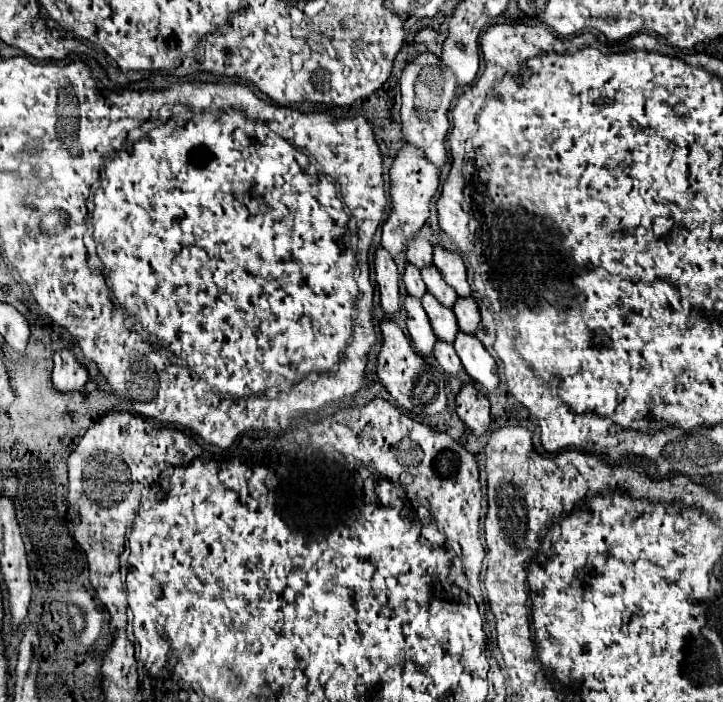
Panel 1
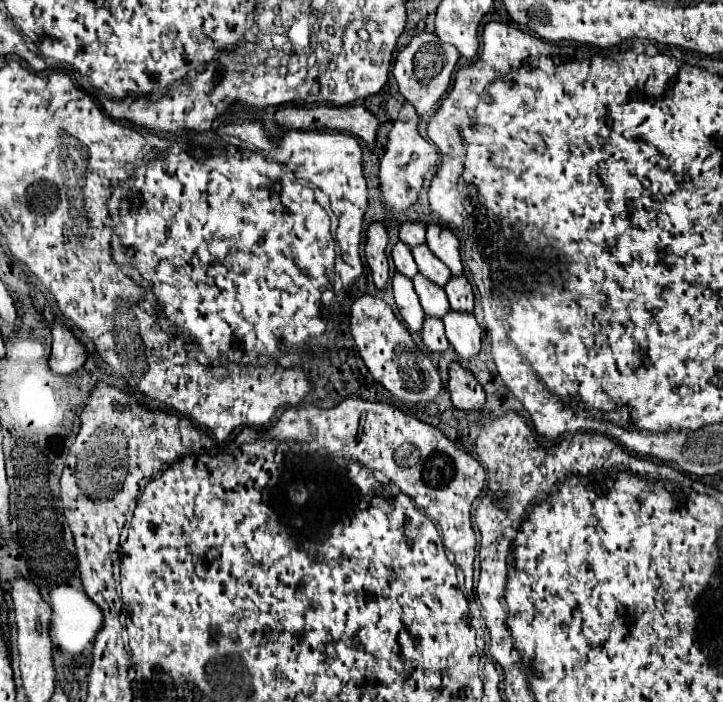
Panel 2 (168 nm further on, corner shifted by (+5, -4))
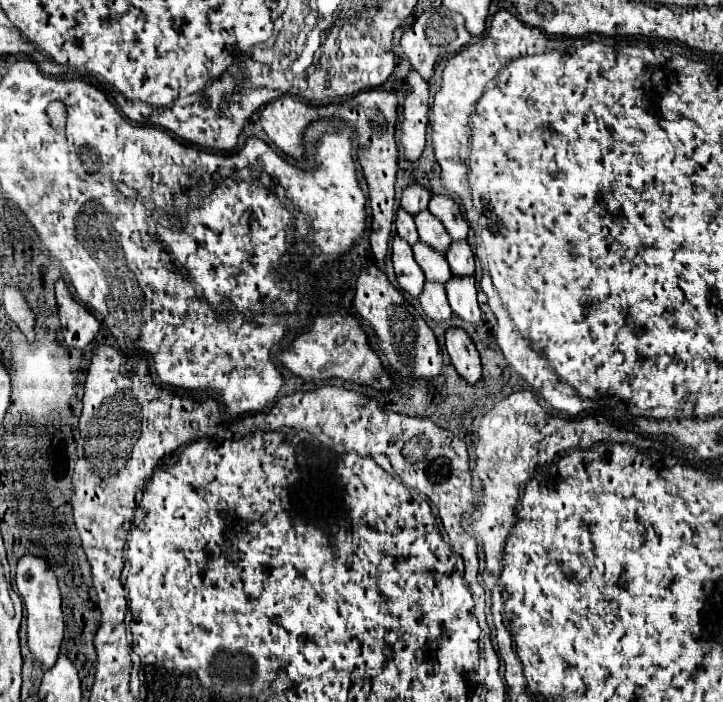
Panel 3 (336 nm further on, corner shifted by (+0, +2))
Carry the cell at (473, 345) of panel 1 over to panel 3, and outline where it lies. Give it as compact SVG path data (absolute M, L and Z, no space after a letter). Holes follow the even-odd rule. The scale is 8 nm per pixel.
M452 275L450 283L446 283L446 293L448 293L448 301L450 301L452 311L460 319L464 319L468 323L480 323L482 311L476 301L474 275L470 275L470 279L454 279L454 275Z

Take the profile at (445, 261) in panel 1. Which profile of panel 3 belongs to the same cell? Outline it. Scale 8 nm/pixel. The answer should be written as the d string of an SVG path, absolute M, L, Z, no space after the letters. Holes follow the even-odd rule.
M432 195L430 203L428 203L428 209L444 223L444 227L448 229L452 241L466 239L466 235L468 235L468 223L466 223L466 219L462 217L462 211L460 211L460 207L454 203L452 197Z

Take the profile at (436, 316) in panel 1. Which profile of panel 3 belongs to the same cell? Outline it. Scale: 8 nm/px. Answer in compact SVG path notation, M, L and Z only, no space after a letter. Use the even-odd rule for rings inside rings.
M422 241L414 243L414 259L422 267L426 281L438 281L444 285L452 277L450 265L446 263L446 259L442 259L442 255L438 255L438 251L434 251L434 247L426 247L426 243L422 243Z

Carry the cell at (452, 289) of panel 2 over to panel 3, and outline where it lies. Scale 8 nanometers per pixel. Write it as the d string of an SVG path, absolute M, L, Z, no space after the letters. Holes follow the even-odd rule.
M466 239L462 243L452 243L450 251L446 251L446 259L450 263L452 275L472 275L474 273L474 255Z

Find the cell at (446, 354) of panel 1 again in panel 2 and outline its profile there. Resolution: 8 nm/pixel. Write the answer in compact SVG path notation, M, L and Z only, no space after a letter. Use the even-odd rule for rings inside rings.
M425 317L425 325L421 331L423 343L431 353L443 353L449 343L445 337L445 329L443 329L443 321L435 319L435 317Z

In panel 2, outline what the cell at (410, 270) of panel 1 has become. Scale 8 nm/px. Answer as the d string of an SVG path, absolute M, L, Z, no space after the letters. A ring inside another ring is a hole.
M401 241L393 247L393 261L395 261L395 267L401 275L405 275L409 279L413 279L417 275L417 265L413 261L413 255L411 255L409 247L403 245Z

